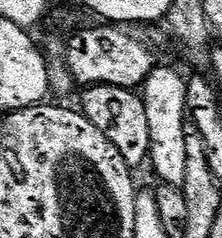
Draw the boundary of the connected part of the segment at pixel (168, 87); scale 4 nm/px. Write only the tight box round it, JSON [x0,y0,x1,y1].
[142,66,188,187]

